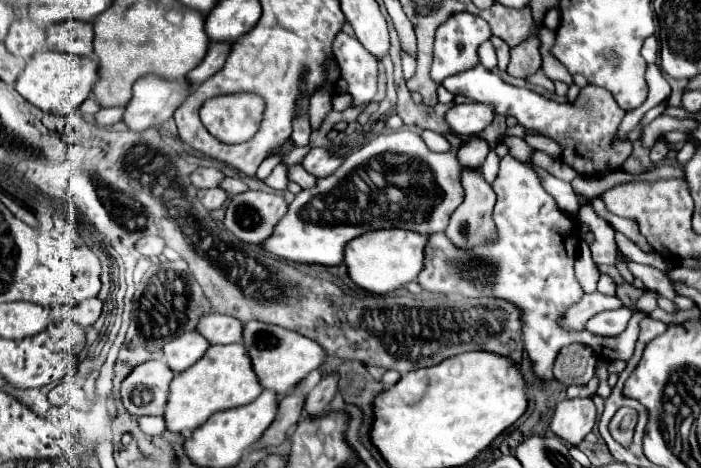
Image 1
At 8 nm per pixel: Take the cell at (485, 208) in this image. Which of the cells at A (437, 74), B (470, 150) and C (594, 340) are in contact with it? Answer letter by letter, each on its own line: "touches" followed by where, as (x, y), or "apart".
A: apart
B: touches (470, 167)
C: touches (493, 227)

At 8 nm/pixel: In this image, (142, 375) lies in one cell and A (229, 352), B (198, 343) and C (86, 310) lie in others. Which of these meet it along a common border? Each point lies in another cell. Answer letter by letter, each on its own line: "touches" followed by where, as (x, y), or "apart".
A: touches (168, 392)
B: touches (169, 367)
C: apart

